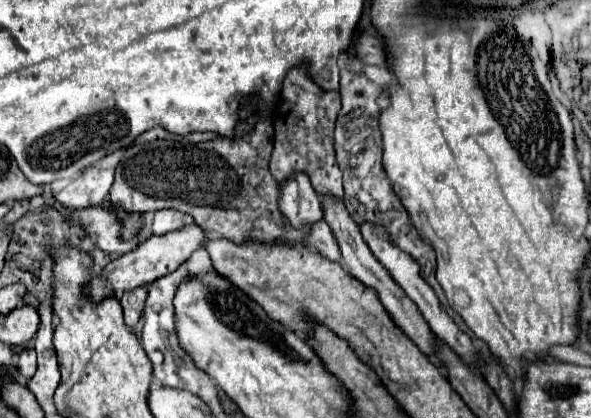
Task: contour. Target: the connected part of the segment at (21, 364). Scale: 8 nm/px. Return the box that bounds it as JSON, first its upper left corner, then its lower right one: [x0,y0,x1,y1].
[18,350,36,380]

